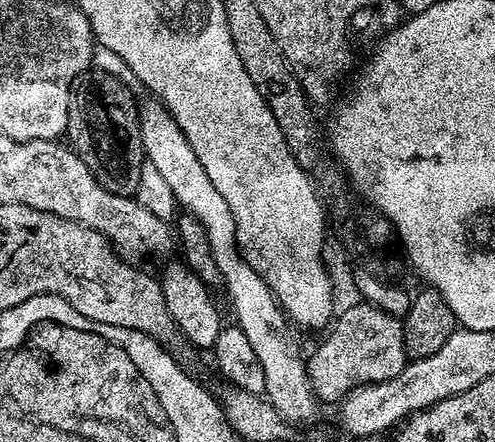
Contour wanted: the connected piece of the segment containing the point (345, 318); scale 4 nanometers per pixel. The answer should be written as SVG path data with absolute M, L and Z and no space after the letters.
M357 302L333 320L332 326L325 332L326 340L311 355L309 352L306 359L310 388L319 404L341 404L346 395L357 387L388 381L406 368L408 360L404 349L402 319L384 313L384 309L376 309L376 305L371 303Z

